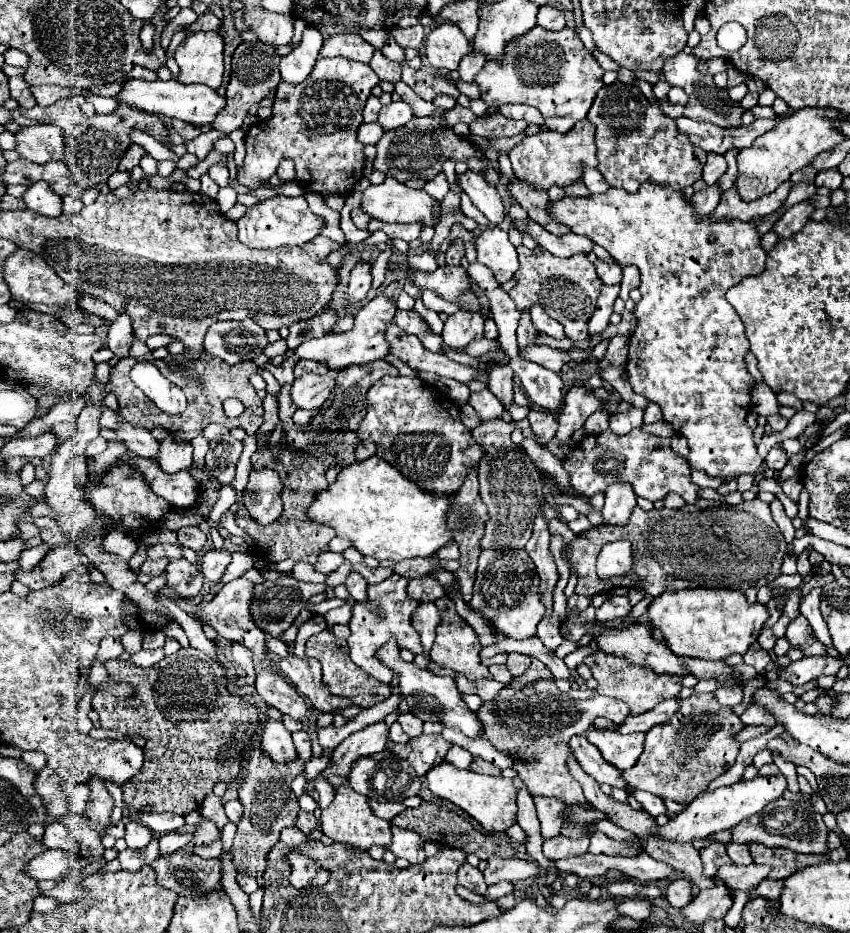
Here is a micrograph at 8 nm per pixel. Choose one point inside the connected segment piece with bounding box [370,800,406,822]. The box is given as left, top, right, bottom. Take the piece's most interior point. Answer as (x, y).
(387, 811)

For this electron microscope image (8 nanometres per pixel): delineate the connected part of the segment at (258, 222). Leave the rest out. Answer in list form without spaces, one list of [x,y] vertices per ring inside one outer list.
[[[276,196],[272,200],[264,200],[248,208],[248,212],[236,222],[238,224],[238,238],[242,244],[250,248],[278,248],[278,246],[302,246],[320,234],[324,220],[316,216],[304,196],[288,198]]]

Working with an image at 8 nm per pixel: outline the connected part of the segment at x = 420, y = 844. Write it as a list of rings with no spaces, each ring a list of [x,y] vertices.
[[[392,826],[392,846],[388,850],[392,850],[398,858],[406,858],[410,864],[420,864],[426,860],[424,856],[424,840],[404,828]]]

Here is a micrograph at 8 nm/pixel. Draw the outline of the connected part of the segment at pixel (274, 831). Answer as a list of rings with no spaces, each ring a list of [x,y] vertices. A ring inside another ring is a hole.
[[[262,746],[252,748],[248,764],[244,766],[244,772],[240,774],[240,788],[238,788],[238,798],[244,806],[244,816],[238,824],[238,832],[232,844],[234,866],[238,874],[248,874],[254,878],[264,874],[268,852],[278,842],[280,830],[286,826],[292,826],[300,812],[298,798],[292,792],[290,784],[302,772],[304,772],[304,762],[300,760],[300,756],[292,762],[278,764],[270,756],[266,756]]]

